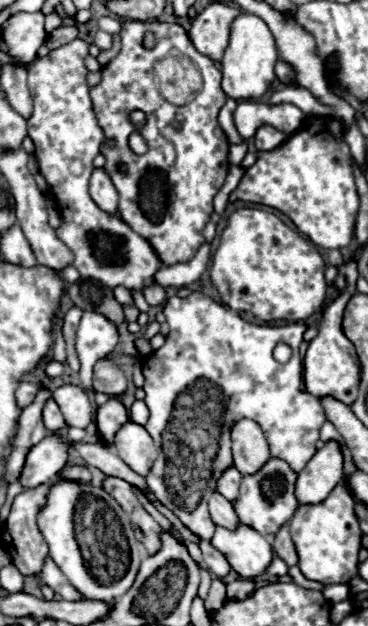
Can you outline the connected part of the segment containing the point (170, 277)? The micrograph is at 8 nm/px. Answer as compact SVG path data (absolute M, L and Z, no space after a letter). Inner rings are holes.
M202 244L200 250L196 252L196 256L190 262L176 264L172 268L160 268L154 274L154 282L162 288L168 288L168 286L184 288L184 286L196 282L202 276L208 260L210 260L210 244Z

